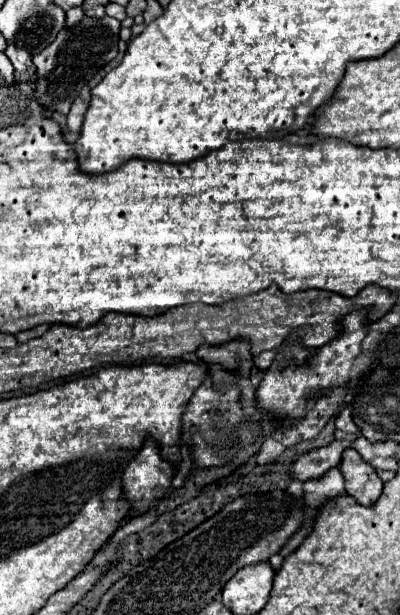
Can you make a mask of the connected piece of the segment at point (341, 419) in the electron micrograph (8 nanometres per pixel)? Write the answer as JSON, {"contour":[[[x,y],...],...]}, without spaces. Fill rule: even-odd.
{"contour":[[[344,408],[344,410],[338,414],[338,418],[336,418],[336,428],[338,428],[338,430],[344,430],[344,432],[352,432],[352,434],[358,434],[358,432],[360,432],[360,430],[356,428],[356,424],[354,424],[348,408]]]}

